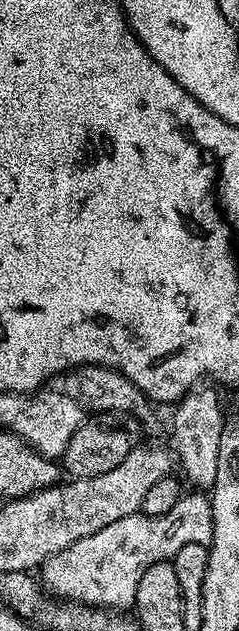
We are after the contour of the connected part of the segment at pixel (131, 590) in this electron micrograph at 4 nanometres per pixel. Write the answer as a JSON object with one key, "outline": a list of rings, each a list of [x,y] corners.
{"outline":[[[182,493],[179,504],[163,516],[135,513],[99,528],[83,540],[75,540],[63,552],[51,556],[39,570],[39,578],[50,595],[83,606],[108,608],[125,612],[135,607],[135,592],[139,580],[153,564],[171,560],[187,544],[208,546],[213,540],[213,508],[204,493]]]}

